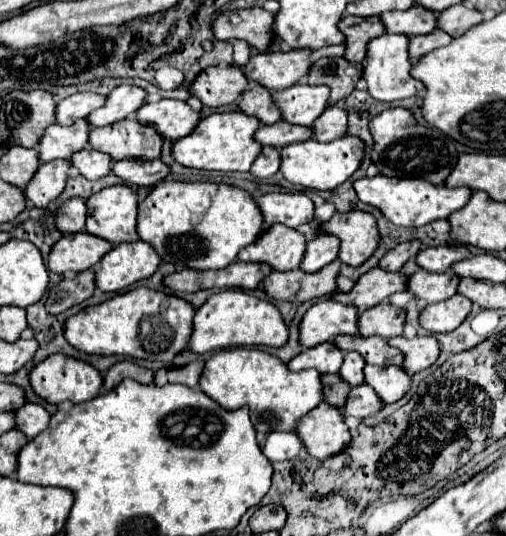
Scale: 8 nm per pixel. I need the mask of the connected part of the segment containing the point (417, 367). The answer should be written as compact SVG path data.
M397 336L393 340L387 340L387 344L403 352L401 368L407 374L415 374L433 366L433 362L439 356L439 342L435 340L435 336L417 336L413 340L405 340Z

